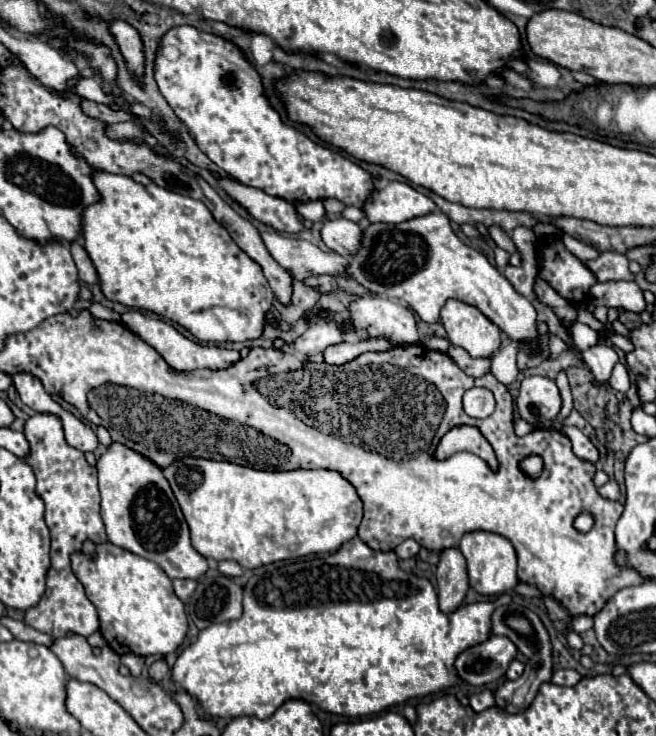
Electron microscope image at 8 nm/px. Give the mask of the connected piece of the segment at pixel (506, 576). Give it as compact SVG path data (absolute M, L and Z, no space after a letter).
M467 532L461 538L459 550L463 552L467 560L467 570L469 570L469 584L485 596L497 596L503 594L511 588L517 586L517 554L513 544L493 532Z

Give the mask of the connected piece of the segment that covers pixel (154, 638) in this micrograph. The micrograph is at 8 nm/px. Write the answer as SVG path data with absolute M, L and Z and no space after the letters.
M111 542L99 544L93 560L81 552L75 552L71 556L71 566L75 576L85 586L87 598L99 612L99 630L103 638L117 654L133 652L139 656L167 656L183 644L189 632L185 606L177 594L173 594L173 582L161 566L131 554L129 550L117 548Z

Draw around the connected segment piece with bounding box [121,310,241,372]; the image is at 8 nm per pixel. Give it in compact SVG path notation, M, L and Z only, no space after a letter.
M129 310L125 314L121 314L121 322L133 330L133 334L137 334L143 342L147 342L149 346L153 346L163 358L165 362L173 368L173 370L181 370L181 372L189 372L189 370L197 370L197 368L209 368L209 370L225 370L229 366L233 366L235 362L239 362L239 352L235 350L227 350L227 348L219 348L219 346L203 346L197 344L189 338L185 338L181 332L177 332L171 324L159 320L159 318L151 318L143 312L137 310Z

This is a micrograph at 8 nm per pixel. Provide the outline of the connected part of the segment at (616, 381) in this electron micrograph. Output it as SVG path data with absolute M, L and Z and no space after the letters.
M621 362L615 365L609 384L613 389L619 392L626 392L630 388L631 380L629 371Z

